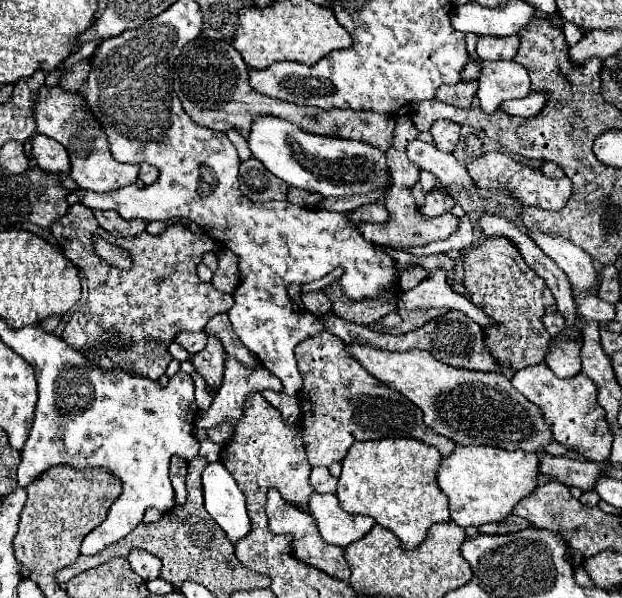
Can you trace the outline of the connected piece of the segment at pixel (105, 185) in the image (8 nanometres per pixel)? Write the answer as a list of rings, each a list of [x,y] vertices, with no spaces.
[[[42,87],[40,97],[36,101],[36,107],[34,107],[34,115],[36,115],[38,133],[52,137],[66,147],[66,151],[70,155],[70,163],[72,163],[70,177],[78,183],[80,189],[108,193],[108,191],[116,191],[116,189],[122,189],[126,185],[136,183],[138,165],[118,163],[110,155],[104,129],[92,117],[92,113],[80,103],[78,93],[66,93],[60,87],[52,87],[52,89]]]

